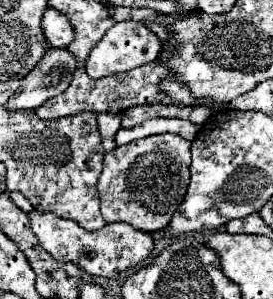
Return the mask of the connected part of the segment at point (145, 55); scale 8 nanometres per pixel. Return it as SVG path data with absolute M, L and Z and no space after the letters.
M127 20L117 22L105 33L105 37L91 49L91 55L85 63L85 71L91 79L101 79L107 75L131 71L139 65L155 61L161 53L161 41L142 22Z

